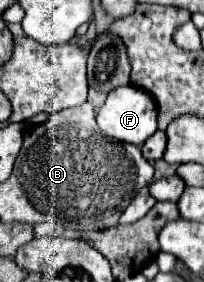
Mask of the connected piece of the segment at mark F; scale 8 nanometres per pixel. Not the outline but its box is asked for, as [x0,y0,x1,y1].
[97,86,157,146]

